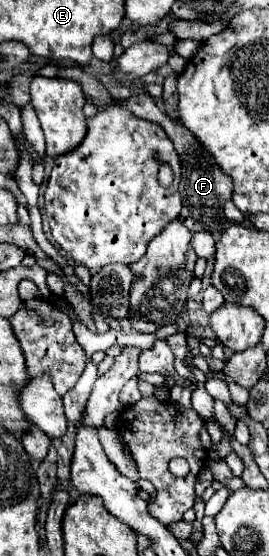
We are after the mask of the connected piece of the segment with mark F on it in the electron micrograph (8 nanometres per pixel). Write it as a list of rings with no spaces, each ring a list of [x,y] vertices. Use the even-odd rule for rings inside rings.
[[[147,93],[135,95],[131,99],[131,111],[141,119],[161,125],[165,129],[165,133],[169,133],[169,139],[175,145],[175,151],[181,159],[181,171],[183,171],[183,181],[179,185],[181,199],[183,199],[183,211],[179,215],[179,221],[191,233],[195,233],[195,231],[207,231],[207,233],[223,231],[223,225],[225,225],[223,203],[231,197],[231,191],[233,191],[231,177],[227,173],[221,173],[221,167],[215,163],[215,159],[209,155],[209,151],[205,151],[205,147],[199,143],[199,139],[193,133],[189,133],[189,129],[185,129],[185,125],[181,125],[181,121],[171,119],[163,109],[159,109],[151,95],[147,95]]]

